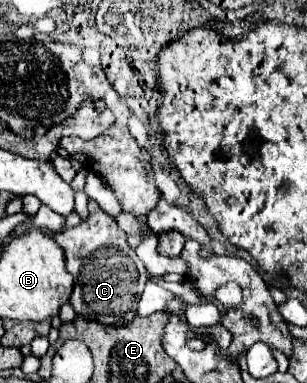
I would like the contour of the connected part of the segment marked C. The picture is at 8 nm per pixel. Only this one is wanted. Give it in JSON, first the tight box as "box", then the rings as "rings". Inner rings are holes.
{"box":[54,200,150,326],"rings":[[[94,200],[88,202],[88,209],[86,222],[54,234],[54,240],[66,254],[66,268],[74,276],[74,292],[70,296],[70,304],[88,320],[98,320],[100,324],[108,326],[128,324],[136,316],[138,300],[144,284],[150,282],[150,274],[138,256],[134,256],[134,250],[128,246],[128,236],[118,228],[116,220]]]}

